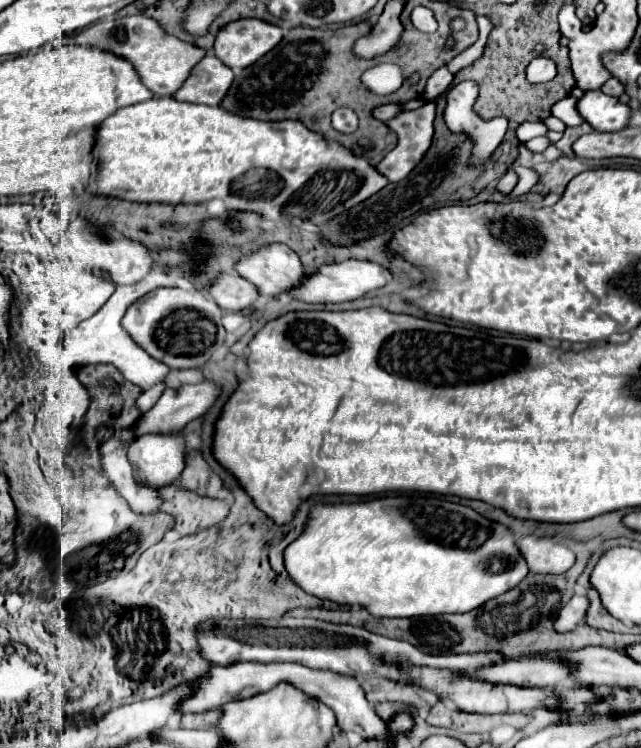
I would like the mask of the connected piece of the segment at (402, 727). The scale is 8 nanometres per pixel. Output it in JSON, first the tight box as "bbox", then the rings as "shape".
{"bbox":[389,714,413,732],"shape":[[[397,714],[397,716],[393,718],[393,722],[389,724],[389,728],[391,728],[393,732],[407,732],[407,730],[413,728],[413,720],[411,720],[409,714]]]}

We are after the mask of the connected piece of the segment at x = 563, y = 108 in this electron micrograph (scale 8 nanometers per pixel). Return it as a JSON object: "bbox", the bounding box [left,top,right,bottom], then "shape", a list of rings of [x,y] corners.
{"bbox":[551,96,583,126],"shape":[[[567,96],[561,102],[557,102],[551,108],[551,112],[553,112],[553,116],[561,118],[567,126],[579,126],[583,122],[581,114],[577,112],[577,98],[573,98],[573,96]]]}

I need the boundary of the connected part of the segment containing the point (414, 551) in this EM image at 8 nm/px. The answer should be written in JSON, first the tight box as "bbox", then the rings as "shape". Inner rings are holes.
{"bbox":[285,494,529,618],"shape":[[[397,494],[355,504],[315,506],[303,534],[285,550],[285,568],[305,592],[337,604],[361,604],[377,618],[471,612],[487,600],[513,590],[529,574],[509,528],[431,494],[429,498]]]}

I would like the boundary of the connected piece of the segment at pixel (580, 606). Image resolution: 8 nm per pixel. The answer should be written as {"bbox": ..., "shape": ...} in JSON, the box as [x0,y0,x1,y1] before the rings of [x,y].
{"bbox":[555,594,589,632],"shape":[[[575,594],[569,600],[569,604],[559,610],[557,620],[555,620],[555,630],[557,632],[569,632],[577,624],[583,624],[587,610],[589,610],[589,598],[585,594]]]}

